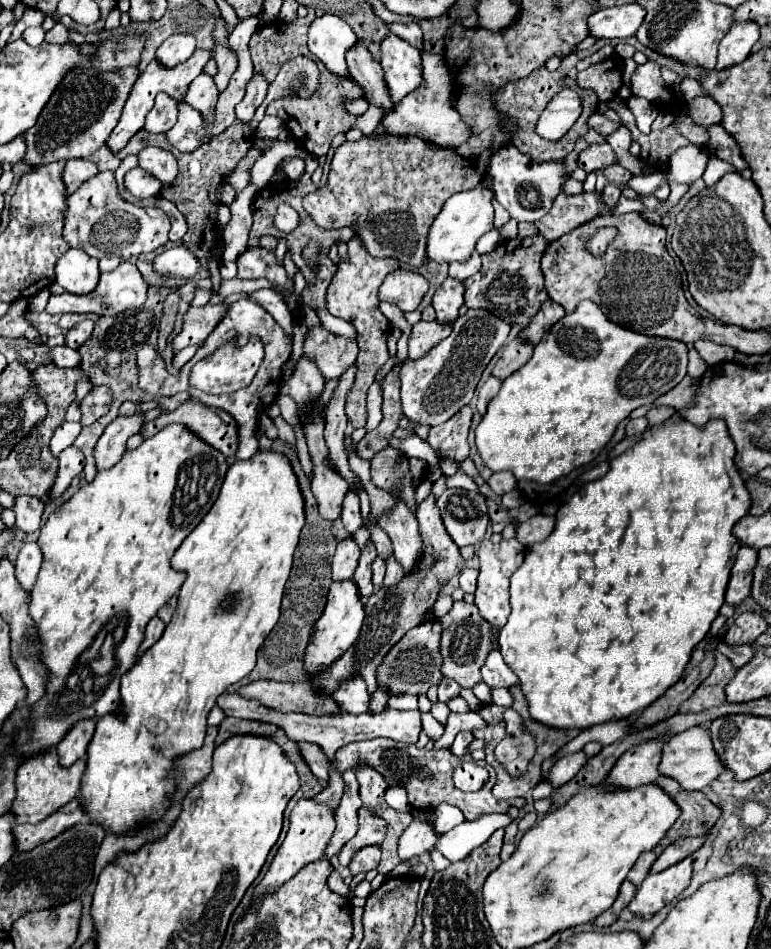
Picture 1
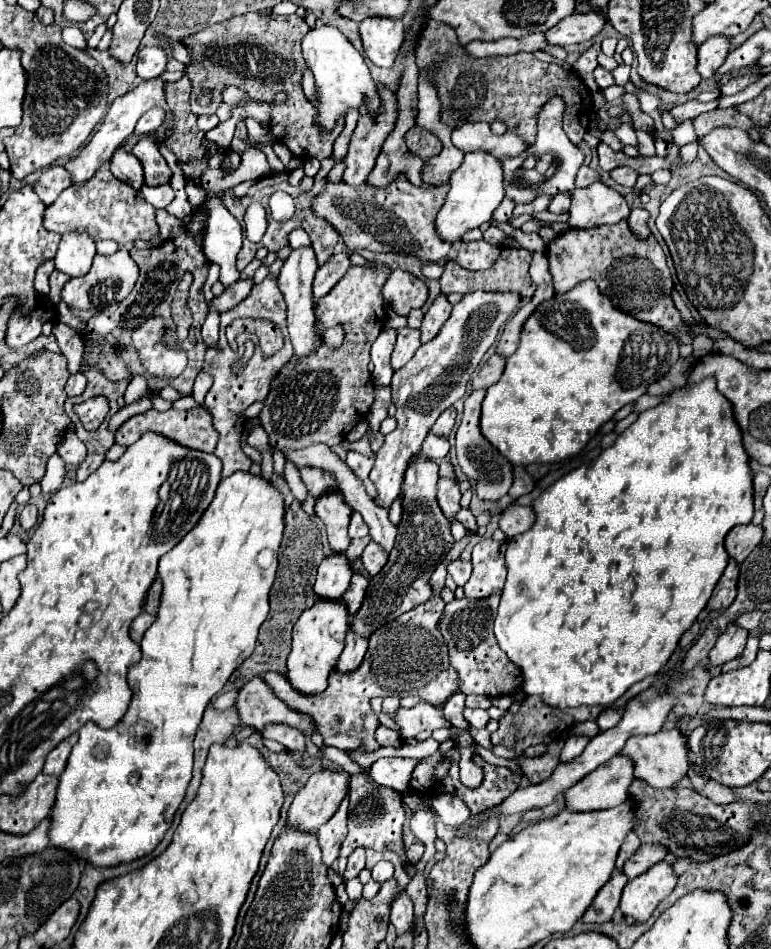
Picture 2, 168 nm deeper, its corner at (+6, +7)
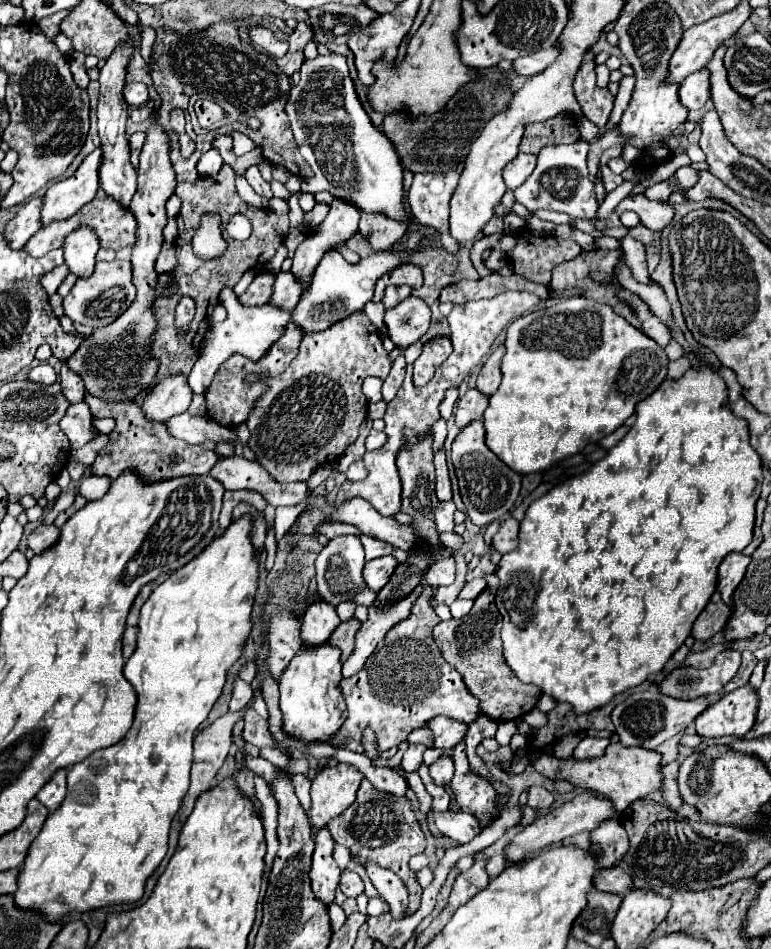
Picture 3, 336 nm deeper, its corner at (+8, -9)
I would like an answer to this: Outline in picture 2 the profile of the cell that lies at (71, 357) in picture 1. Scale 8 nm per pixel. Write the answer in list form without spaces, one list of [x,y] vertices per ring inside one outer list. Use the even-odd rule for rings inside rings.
[[[83,373],[70,375],[66,383],[66,394],[68,396],[80,396],[86,390],[87,379]]]

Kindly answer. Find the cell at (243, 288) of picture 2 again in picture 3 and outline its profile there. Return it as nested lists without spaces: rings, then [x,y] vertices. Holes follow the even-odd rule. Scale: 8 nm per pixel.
[[[272,272],[258,274],[254,278],[254,282],[248,286],[248,290],[238,296],[238,300],[244,306],[262,306],[262,304],[266,304],[270,300],[272,284],[274,284],[274,274]]]

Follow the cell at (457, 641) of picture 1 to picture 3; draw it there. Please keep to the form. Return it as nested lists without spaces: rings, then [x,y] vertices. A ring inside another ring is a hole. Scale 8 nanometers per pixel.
[[[486,588],[476,598],[468,616],[464,616],[462,620],[452,618],[448,622],[440,622],[434,628],[432,636],[434,636],[434,642],[438,644],[442,656],[446,658],[446,662],[454,670],[460,672],[470,694],[474,698],[478,698],[482,712],[486,716],[490,716],[492,720],[508,722],[508,720],[524,716],[532,708],[536,708],[536,702],[540,698],[540,690],[534,684],[524,684],[522,680],[518,680],[504,662],[502,640],[500,640],[502,618],[500,618],[496,604],[494,604],[494,596],[496,596],[496,592]]]

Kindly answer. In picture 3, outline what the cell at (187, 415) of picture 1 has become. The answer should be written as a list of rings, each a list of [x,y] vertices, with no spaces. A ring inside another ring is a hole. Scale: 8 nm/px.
[[[86,394],[84,402],[90,406],[92,414],[102,414],[100,418],[110,416],[116,420],[112,442],[106,448],[102,448],[96,456],[96,462],[92,464],[92,474],[118,478],[126,468],[134,468],[146,482],[156,482],[186,474],[208,474],[220,458],[216,452],[206,450],[202,446],[186,444],[184,440],[174,440],[174,436],[166,432],[164,422],[150,422],[142,416],[141,405],[136,400],[126,400],[126,404],[122,404],[98,400],[98,396]]]

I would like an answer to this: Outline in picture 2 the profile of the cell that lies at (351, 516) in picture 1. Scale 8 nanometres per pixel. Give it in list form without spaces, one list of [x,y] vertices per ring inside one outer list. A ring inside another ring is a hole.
[[[352,512],[352,520],[350,520],[350,536],[352,536],[352,538],[370,536],[368,524],[362,520],[362,516],[360,516],[358,512]]]

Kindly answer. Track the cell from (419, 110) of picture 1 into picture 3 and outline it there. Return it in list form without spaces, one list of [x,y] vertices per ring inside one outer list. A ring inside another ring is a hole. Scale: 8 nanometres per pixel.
[[[518,152],[518,156],[506,164],[506,168],[502,170],[502,176],[504,176],[504,182],[510,190],[518,188],[534,170],[536,166],[536,156],[534,154],[522,154]]]

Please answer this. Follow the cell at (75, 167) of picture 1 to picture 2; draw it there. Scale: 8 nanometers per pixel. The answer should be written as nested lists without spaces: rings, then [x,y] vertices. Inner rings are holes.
[[[52,166],[42,172],[38,182],[34,182],[34,192],[40,196],[40,202],[44,206],[50,206],[68,186],[70,186],[68,172],[64,172],[62,166]]]

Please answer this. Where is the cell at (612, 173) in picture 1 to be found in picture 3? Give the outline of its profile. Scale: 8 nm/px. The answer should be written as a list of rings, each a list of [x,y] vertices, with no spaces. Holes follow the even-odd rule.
[[[644,194],[642,196],[626,196],[618,206],[616,206],[616,212],[618,214],[624,214],[624,212],[636,212],[642,220],[642,224],[650,230],[660,230],[664,228],[670,218],[674,216],[674,210],[672,206],[668,206],[666,202],[652,202],[648,200]]]

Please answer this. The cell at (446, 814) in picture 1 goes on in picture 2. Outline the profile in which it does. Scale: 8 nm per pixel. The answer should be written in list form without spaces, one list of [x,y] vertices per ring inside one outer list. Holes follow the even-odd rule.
[[[444,792],[444,794],[432,796],[432,806],[440,814],[442,822],[448,824],[448,826],[458,826],[458,824],[466,822],[472,816],[468,806],[454,794]]]

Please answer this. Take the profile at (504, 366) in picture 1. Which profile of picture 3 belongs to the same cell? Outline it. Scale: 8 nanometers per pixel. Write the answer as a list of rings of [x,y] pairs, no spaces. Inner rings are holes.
[[[470,388],[456,406],[456,412],[454,412],[456,426],[464,428],[472,420],[482,418],[482,412],[486,410],[486,406],[488,406],[488,398],[484,396],[484,392],[478,392],[478,388]]]

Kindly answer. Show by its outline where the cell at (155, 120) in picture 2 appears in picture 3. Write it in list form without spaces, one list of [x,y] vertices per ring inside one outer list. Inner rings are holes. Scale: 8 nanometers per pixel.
[[[136,132],[130,136],[130,150],[132,150],[132,166],[138,166],[138,154],[142,150],[142,144],[146,140],[146,132]]]

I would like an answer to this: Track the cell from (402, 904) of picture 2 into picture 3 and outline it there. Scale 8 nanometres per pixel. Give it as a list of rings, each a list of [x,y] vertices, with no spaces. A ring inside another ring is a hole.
[[[366,864],[366,870],[368,870],[372,884],[380,892],[380,898],[390,906],[392,918],[396,918],[396,920],[406,918],[408,892],[406,892],[406,886],[402,884],[402,880],[394,872],[390,872],[386,868],[378,868],[376,864]]]

